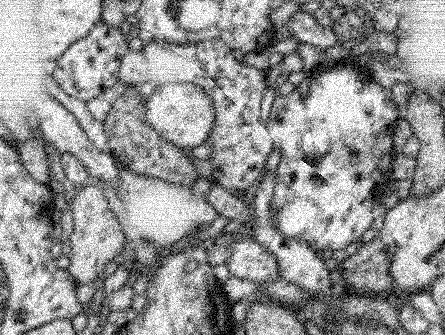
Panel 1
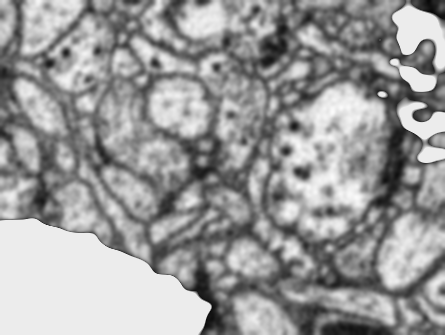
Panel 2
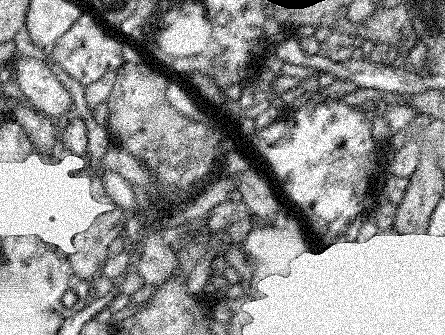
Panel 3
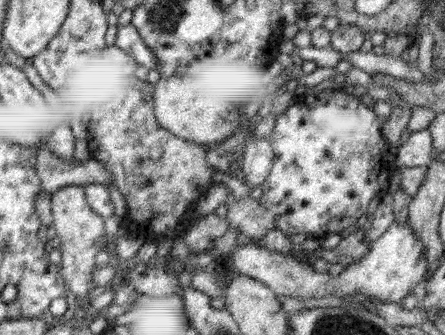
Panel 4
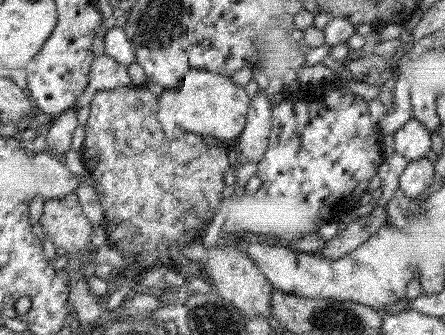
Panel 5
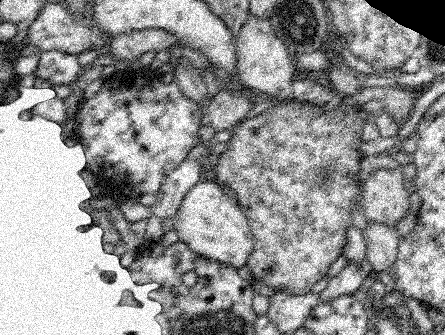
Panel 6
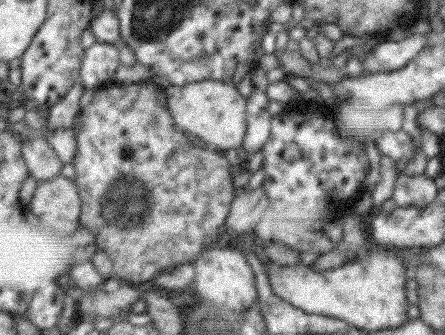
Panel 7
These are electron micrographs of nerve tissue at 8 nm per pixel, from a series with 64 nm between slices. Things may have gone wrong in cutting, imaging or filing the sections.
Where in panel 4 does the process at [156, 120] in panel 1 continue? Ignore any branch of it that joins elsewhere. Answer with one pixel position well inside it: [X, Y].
[198, 110]

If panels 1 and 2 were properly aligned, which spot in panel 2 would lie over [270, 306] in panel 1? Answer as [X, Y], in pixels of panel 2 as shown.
[262, 300]

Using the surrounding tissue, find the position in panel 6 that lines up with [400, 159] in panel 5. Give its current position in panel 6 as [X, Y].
[62, 92]

